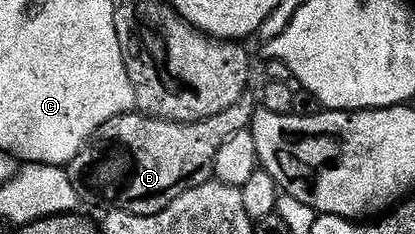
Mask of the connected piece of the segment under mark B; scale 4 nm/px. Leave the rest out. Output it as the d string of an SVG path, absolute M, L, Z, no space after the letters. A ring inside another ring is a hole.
M242 100L227 108L227 112L219 112L219 116L211 116L204 122L168 122L162 118L150 118L148 114L140 112L120 114L107 120L107 124L103 124L86 142L67 167L71 188L75 188L78 203L105 206L106 211L122 210L139 216L158 214L179 196L183 196L183 192L199 188L214 177L215 156L219 156L219 148L223 148L223 144L227 144L235 132L243 132L252 127L254 109L254 103Z

